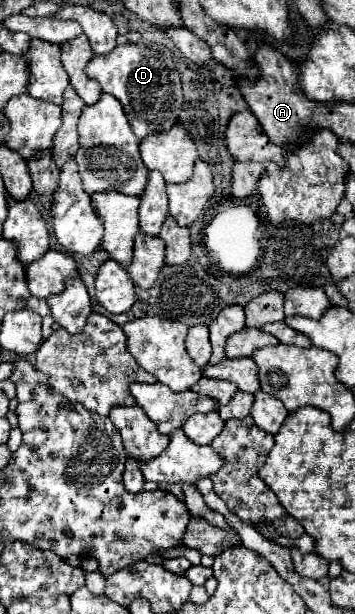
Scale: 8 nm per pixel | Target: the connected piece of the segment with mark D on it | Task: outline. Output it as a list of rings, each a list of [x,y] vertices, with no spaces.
[[[171,39],[165,45],[117,45],[109,55],[95,55],[85,71],[105,93],[121,101],[133,133],[139,139],[151,131],[167,131],[171,121],[179,123],[193,137],[199,157],[207,163],[219,161],[219,141],[225,137],[225,127],[233,113],[243,111],[243,97],[235,87],[233,73],[213,59],[209,65],[197,65],[179,57]]]

